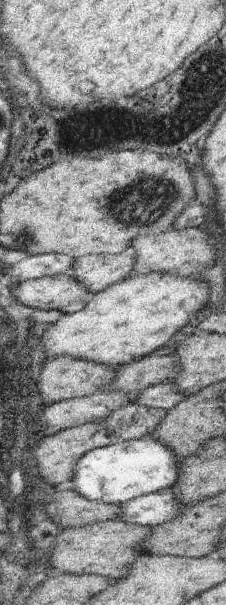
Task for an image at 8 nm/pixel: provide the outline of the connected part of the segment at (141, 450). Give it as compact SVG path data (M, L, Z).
M150 436L96 448L77 461L72 478L74 490L97 503L126 503L140 496L174 488L180 480L181 459L164 442Z

